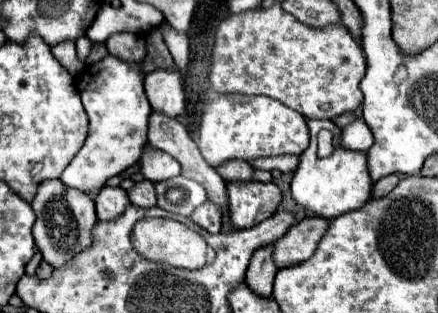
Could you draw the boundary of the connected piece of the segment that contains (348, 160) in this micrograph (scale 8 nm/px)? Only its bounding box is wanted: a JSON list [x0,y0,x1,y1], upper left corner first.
[292,119,374,219]

